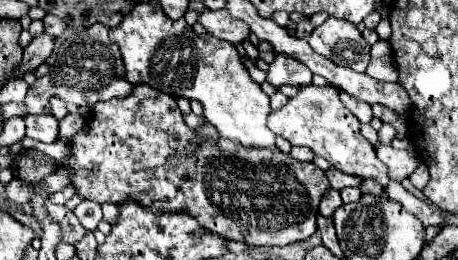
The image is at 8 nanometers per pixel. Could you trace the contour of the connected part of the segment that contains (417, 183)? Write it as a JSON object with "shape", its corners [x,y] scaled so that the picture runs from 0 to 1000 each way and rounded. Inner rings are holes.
{"shape":[[[917,627],[917,635],[913,635],[913,650],[908,650],[891,688],[900,696],[900,712],[904,712],[904,719],[926,727],[926,719],[930,719],[930,704],[934,704],[934,658],[930,658],[930,635],[926,635],[926,627]]]}

